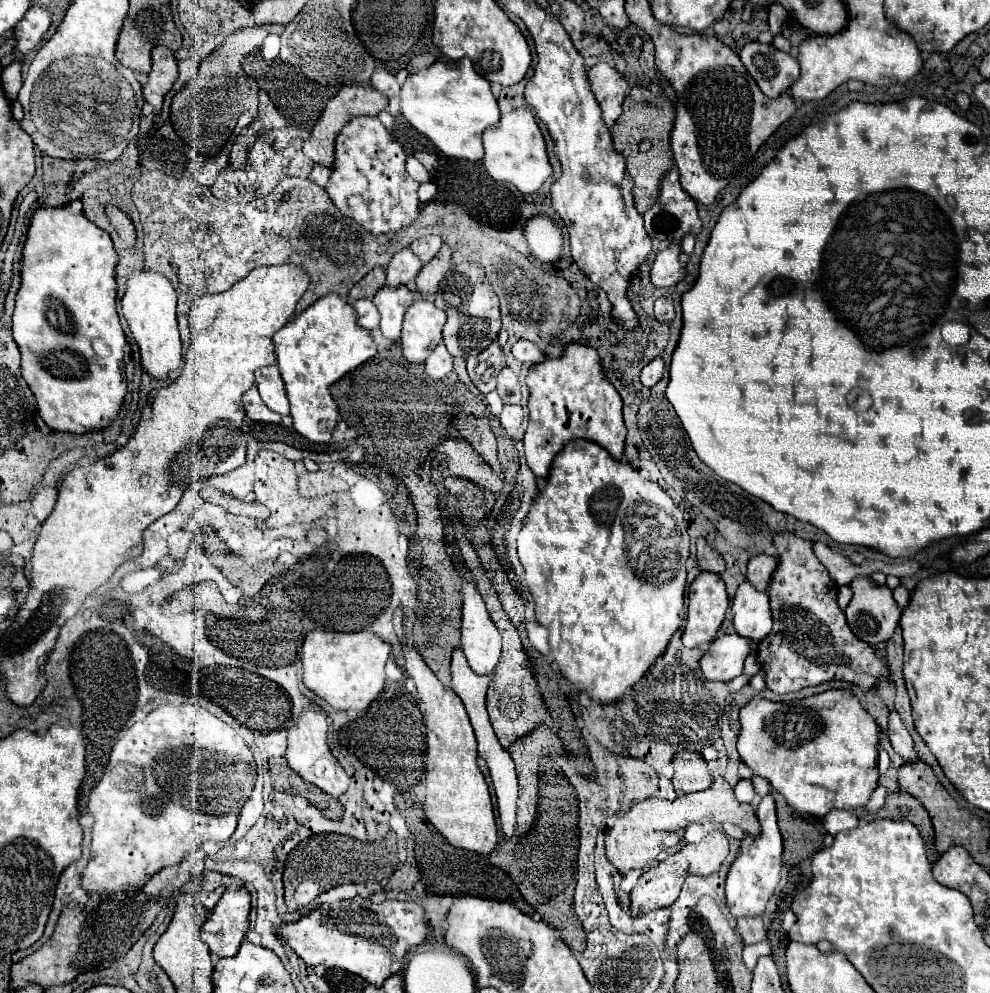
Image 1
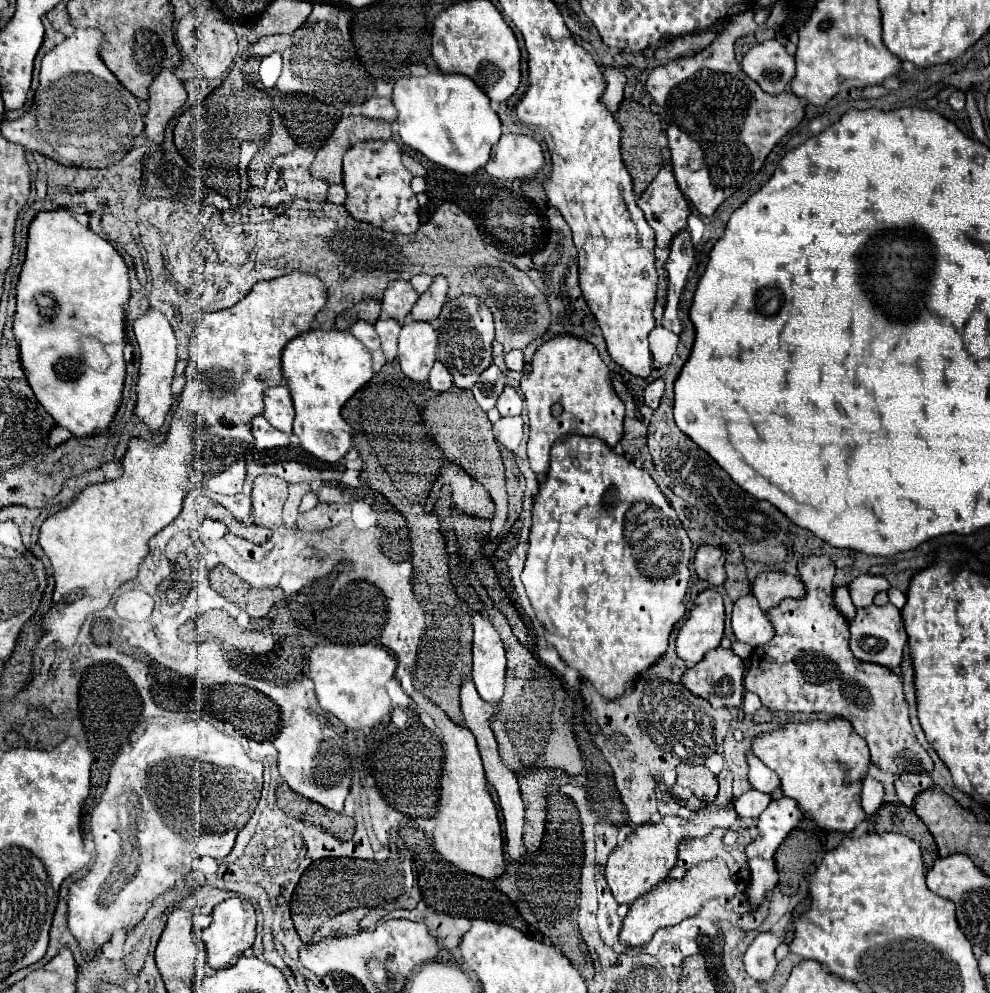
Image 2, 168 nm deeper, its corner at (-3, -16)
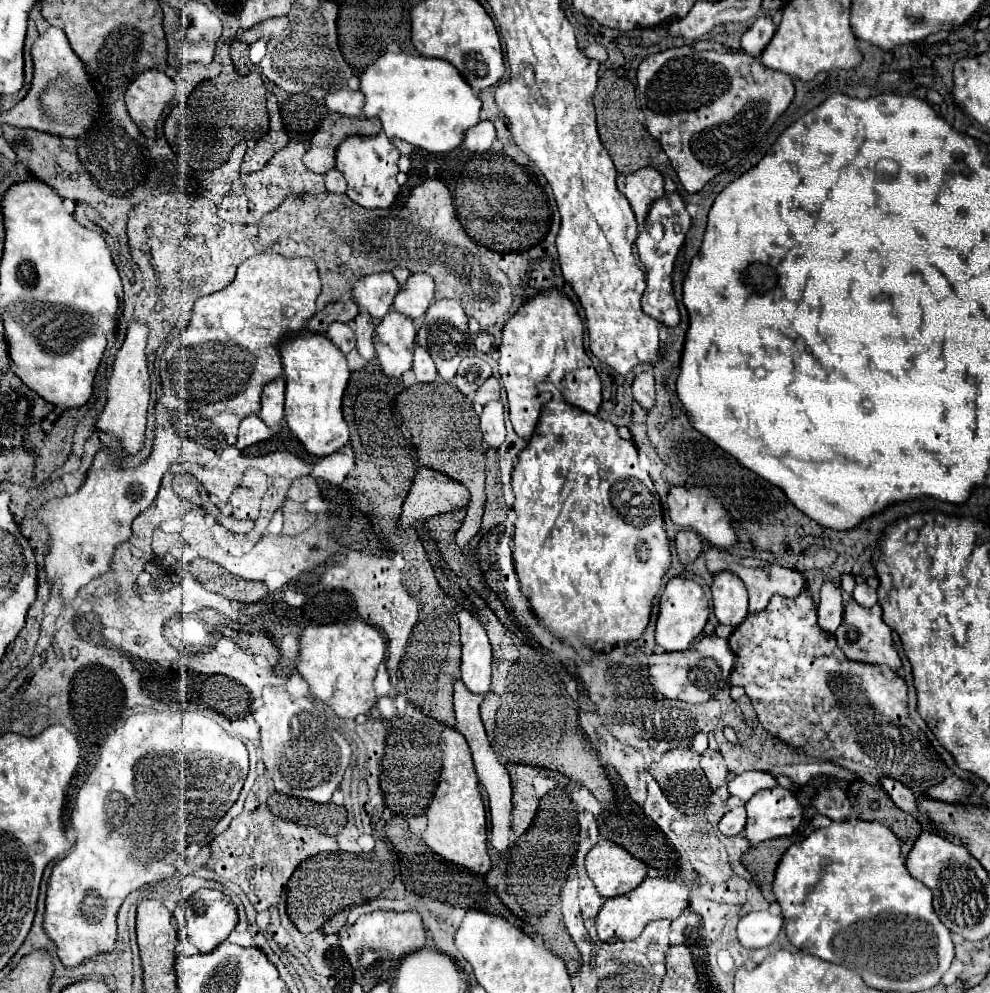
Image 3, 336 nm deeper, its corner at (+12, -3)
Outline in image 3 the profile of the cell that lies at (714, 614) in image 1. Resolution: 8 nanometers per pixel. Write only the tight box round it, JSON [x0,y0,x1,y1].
[656,577,708,651]

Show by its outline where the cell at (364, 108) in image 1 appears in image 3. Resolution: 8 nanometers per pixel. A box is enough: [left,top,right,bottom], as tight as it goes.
[304,113,380,173]

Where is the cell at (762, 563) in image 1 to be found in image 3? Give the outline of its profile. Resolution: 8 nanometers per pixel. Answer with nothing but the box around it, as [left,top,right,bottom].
[704,547,806,613]

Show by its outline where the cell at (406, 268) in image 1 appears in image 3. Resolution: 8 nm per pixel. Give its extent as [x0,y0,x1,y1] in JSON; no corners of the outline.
[352,273,400,321]

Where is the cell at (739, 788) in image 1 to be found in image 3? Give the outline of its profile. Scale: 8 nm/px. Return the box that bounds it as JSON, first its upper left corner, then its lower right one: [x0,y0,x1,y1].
[728,771,778,801]

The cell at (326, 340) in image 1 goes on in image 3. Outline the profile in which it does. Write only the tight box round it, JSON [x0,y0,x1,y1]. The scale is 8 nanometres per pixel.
[280,331,350,457]

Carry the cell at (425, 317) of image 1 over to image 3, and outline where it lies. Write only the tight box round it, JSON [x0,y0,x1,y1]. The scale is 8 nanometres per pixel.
[372,311,416,379]

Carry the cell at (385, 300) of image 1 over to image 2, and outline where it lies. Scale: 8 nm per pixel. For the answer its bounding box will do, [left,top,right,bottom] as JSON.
[375,318,401,362]

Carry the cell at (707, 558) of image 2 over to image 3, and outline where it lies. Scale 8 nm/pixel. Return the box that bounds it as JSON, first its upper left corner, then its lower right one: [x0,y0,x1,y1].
[676,531,702,565]

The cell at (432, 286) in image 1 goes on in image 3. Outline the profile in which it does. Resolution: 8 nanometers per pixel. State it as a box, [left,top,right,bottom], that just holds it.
[392,273,434,319]

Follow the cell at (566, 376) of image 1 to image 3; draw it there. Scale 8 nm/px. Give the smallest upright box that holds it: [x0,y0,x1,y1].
[498,287,602,439]

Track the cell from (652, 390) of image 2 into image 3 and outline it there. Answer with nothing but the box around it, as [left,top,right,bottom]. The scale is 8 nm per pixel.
[632,373,656,409]

